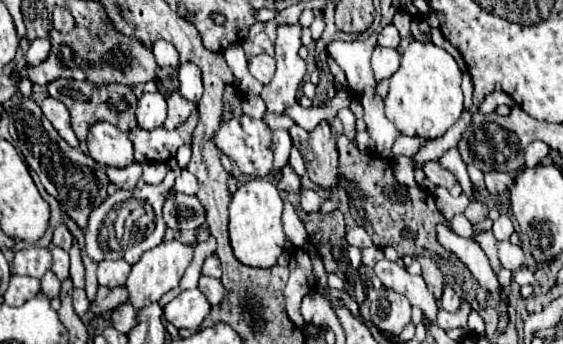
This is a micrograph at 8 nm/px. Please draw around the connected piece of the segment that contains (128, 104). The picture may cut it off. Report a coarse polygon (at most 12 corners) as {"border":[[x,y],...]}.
{"border":[[62,77],[48,85],[86,139],[96,121],[136,127],[136,95],[126,85],[96,87]]}

